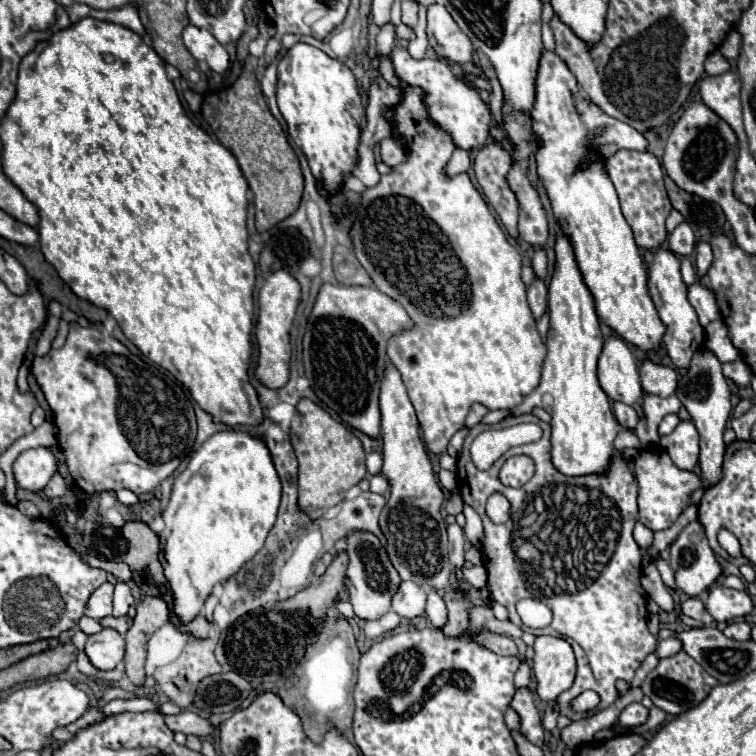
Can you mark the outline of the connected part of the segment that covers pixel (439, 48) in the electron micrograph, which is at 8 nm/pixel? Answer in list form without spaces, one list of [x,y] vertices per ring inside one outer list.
[[[431,4],[427,8],[427,38],[429,46],[451,64],[465,64],[473,56],[469,36],[457,26],[441,4]]]

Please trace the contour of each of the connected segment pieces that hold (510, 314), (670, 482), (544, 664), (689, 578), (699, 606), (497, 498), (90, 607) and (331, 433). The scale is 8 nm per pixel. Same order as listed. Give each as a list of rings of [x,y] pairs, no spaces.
[[[405,88],[403,90],[403,100],[395,106],[395,118],[393,118],[393,134],[395,136],[401,136],[403,142],[407,144],[407,162],[405,164],[399,164],[393,168],[391,174],[385,174],[381,176],[381,182],[373,188],[367,188],[363,192],[363,198],[361,198],[361,206],[357,210],[357,222],[353,224],[353,230],[351,230],[351,238],[353,238],[353,246],[355,246],[355,256],[359,258],[361,266],[369,272],[373,284],[377,290],[385,292],[387,296],[399,300],[405,310],[409,312],[409,316],[413,318],[415,322],[415,328],[403,332],[403,334],[397,334],[389,340],[389,346],[387,346],[387,356],[389,360],[395,364],[395,368],[399,370],[401,378],[403,378],[403,384],[409,392],[409,400],[417,412],[417,420],[421,424],[421,430],[423,430],[423,440],[425,440],[425,446],[433,452],[433,454],[443,454],[447,452],[447,444],[451,440],[451,436],[463,428],[465,424],[465,416],[471,408],[471,404],[475,402],[481,402],[485,404],[489,410],[505,410],[505,408],[515,408],[523,402],[523,398],[527,394],[531,394],[537,386],[539,386],[539,380],[541,380],[541,364],[543,364],[543,358],[545,358],[545,344],[537,332],[537,322],[535,318],[531,316],[531,308],[527,304],[527,286],[523,284],[521,280],[521,256],[519,252],[515,250],[515,246],[511,246],[507,242],[507,236],[503,234],[501,226],[497,224],[495,216],[491,214],[489,206],[485,204],[485,200],[481,198],[481,194],[475,190],[475,186],[471,184],[469,176],[463,174],[463,176],[457,176],[453,180],[447,180],[445,174],[443,174],[443,166],[447,164],[447,160],[451,158],[451,152],[455,150],[453,146],[453,140],[449,138],[447,132],[443,132],[427,114],[427,106],[423,104],[423,90],[421,88]]]
[[[663,448],[641,450],[639,456],[635,458],[635,476],[639,482],[639,494],[637,494],[639,522],[653,532],[669,528],[677,520],[677,516],[683,512],[683,508],[689,506],[691,494],[697,488],[703,488],[701,476],[691,470],[675,468],[673,460],[667,456]]]
[[[537,636],[533,648],[537,694],[543,702],[551,702],[571,688],[575,680],[575,654],[565,638],[555,636]]]
[[[695,520],[683,528],[671,544],[671,568],[677,586],[687,596],[699,596],[709,590],[721,576],[721,564],[711,550],[703,526]]]
[[[687,598],[687,600],[681,604],[681,610],[683,610],[683,614],[687,614],[687,616],[691,616],[691,618],[697,618],[697,620],[701,620],[701,618],[703,618],[701,614],[707,612],[703,600],[699,600],[699,598]]]
[[[491,494],[487,500],[487,516],[491,518],[491,522],[495,524],[503,524],[509,520],[511,516],[511,504],[507,502],[507,498],[503,494]]]
[[[103,582],[91,596],[85,606],[85,616],[101,620],[111,614],[111,604],[113,604],[113,584]]]
[[[309,398],[299,400],[289,434],[299,458],[299,506],[307,516],[315,520],[323,516],[327,508],[339,504],[345,498],[345,492],[365,478],[365,450],[361,446],[361,440],[349,428],[331,418]]]

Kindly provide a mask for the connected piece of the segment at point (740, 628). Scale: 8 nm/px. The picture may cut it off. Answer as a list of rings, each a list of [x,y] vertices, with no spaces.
[[[737,620],[737,622],[729,622],[725,628],[723,628],[723,634],[727,638],[733,638],[733,640],[747,640],[751,636],[751,626],[743,620]]]

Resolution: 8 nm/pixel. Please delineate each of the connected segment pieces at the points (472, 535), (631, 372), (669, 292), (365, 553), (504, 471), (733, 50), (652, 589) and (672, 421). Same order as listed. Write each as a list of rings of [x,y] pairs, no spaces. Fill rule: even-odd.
[[[465,506],[463,508],[463,514],[467,518],[467,524],[465,524],[465,536],[467,540],[473,544],[473,546],[481,546],[483,542],[483,526],[481,526],[481,520],[479,520],[479,514],[471,508],[471,506]]]
[[[611,336],[605,340],[597,374],[601,388],[613,402],[629,404],[636,410],[639,419],[643,417],[639,368],[629,346],[621,338]]]
[[[659,250],[649,268],[649,294],[655,302],[655,308],[663,320],[663,324],[667,326],[667,334],[665,334],[663,342],[665,342],[669,358],[673,360],[673,364],[677,368],[689,368],[689,362],[691,362],[695,350],[699,350],[703,346],[705,336],[703,336],[703,328],[697,322],[697,314],[687,300],[687,286],[681,278],[679,266],[681,266],[679,258],[673,252]]]
[[[353,532],[347,536],[347,554],[349,554],[349,568],[347,568],[347,588],[351,594],[351,604],[355,616],[361,620],[377,620],[385,612],[391,610],[391,596],[397,592],[401,578],[393,568],[385,548],[381,546],[379,538],[369,532]]]
[[[514,456],[509,458],[502,466],[499,479],[505,486],[521,488],[535,472],[535,464],[529,456]]]
[[[733,28],[729,34],[727,34],[727,38],[725,38],[725,42],[721,44],[721,54],[727,58],[727,60],[735,60],[737,56],[739,56],[739,50],[741,50],[741,36],[739,36],[739,32]]]
[[[651,556],[649,564],[643,568],[641,584],[643,584],[645,592],[649,594],[649,598],[653,598],[663,610],[673,610],[671,594],[669,594],[667,586],[663,584],[663,580],[661,580],[661,576],[659,576],[659,570],[657,570],[657,566],[655,566],[655,560],[657,560],[657,556]]]
[[[668,414],[658,426],[658,434],[660,437],[670,434],[679,424],[681,419],[677,414]]]

